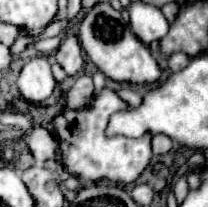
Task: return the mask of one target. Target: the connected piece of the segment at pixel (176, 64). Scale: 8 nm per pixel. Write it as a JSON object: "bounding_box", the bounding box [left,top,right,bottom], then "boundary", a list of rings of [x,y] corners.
{"bounding_box":[168,53,190,71],"boundary":[[[172,53],[168,57],[168,69],[170,71],[180,71],[190,63],[190,57],[186,53]]]}

